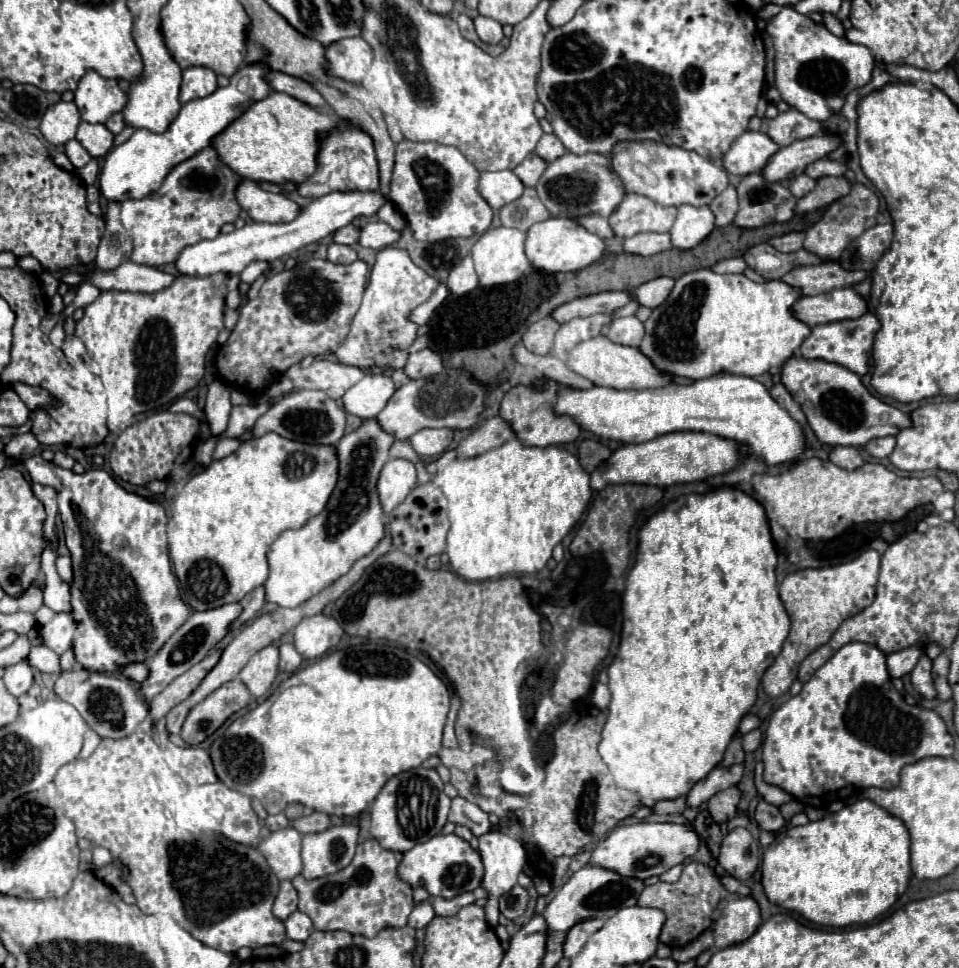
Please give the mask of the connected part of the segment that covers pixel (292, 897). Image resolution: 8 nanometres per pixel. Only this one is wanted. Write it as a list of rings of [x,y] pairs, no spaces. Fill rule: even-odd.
[[[282,881],[280,891],[276,895],[276,901],[274,901],[274,907],[272,907],[274,917],[278,917],[280,921],[288,919],[288,915],[292,915],[296,911],[296,905],[298,905],[296,889],[292,887],[290,881]]]

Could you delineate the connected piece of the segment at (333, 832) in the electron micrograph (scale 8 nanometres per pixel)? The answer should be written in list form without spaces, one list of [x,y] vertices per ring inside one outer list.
[[[332,825],[326,831],[302,837],[302,875],[318,879],[344,869],[356,851],[358,827]]]

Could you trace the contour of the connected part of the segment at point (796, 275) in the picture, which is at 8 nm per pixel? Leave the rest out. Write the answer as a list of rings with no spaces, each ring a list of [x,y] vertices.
[[[820,263],[796,267],[782,277],[784,283],[798,287],[802,295],[818,295],[838,287],[850,287],[866,279],[866,271],[846,271],[840,263]]]

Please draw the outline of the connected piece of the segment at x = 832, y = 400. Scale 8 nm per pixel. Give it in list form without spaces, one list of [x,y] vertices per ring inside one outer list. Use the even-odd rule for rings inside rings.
[[[798,355],[798,362],[784,362],[781,365],[780,376],[781,382],[794,395],[794,399],[804,407],[804,413],[816,437],[830,447],[862,447],[876,437],[898,435],[902,429],[912,427],[910,415],[870,395],[862,385],[860,377],[842,365],[820,359],[808,361]]]

